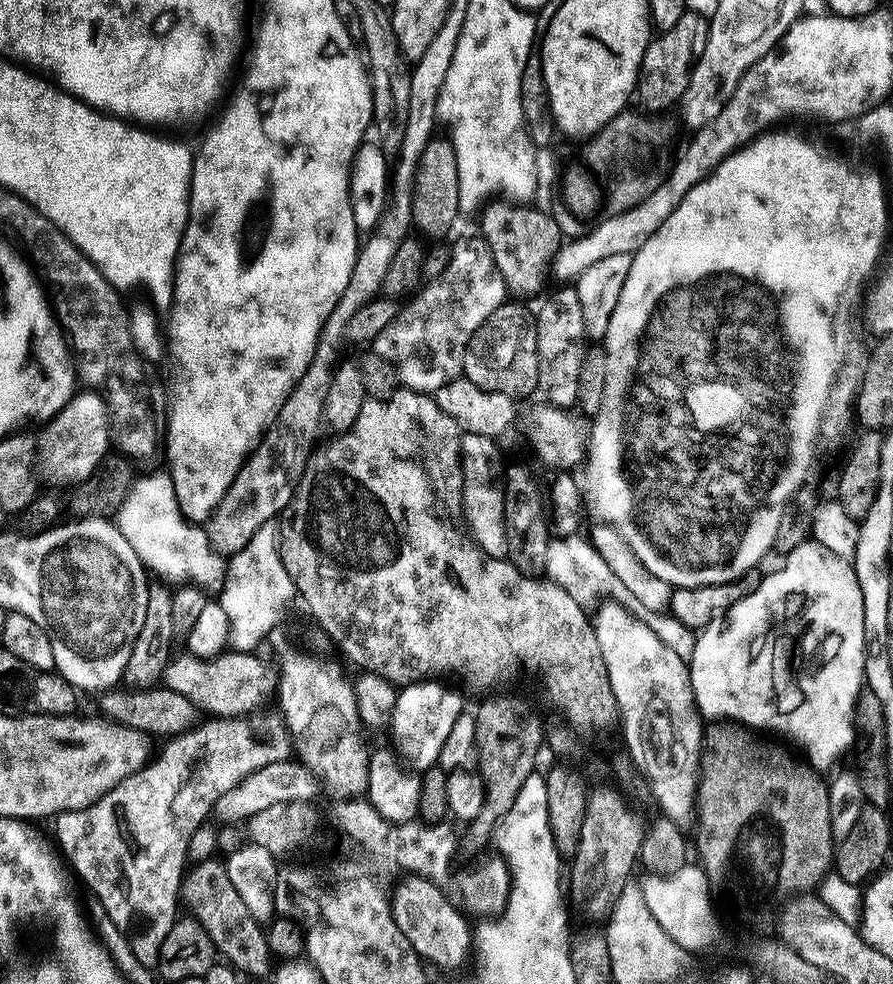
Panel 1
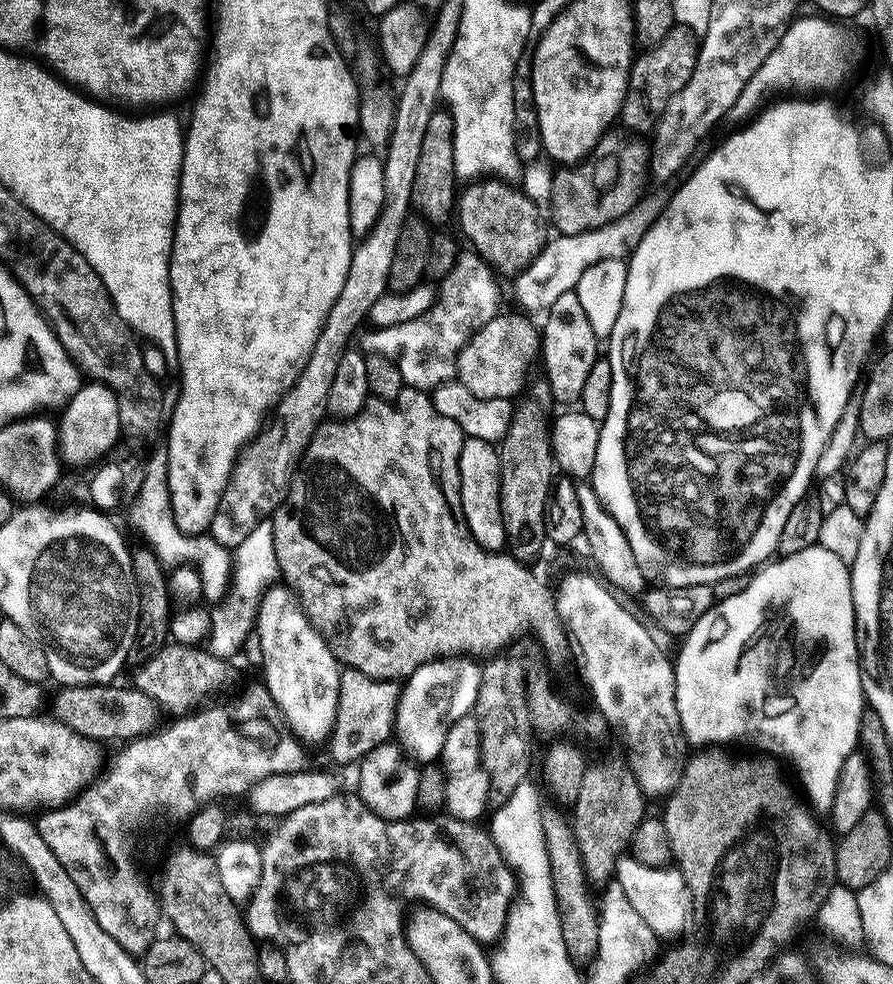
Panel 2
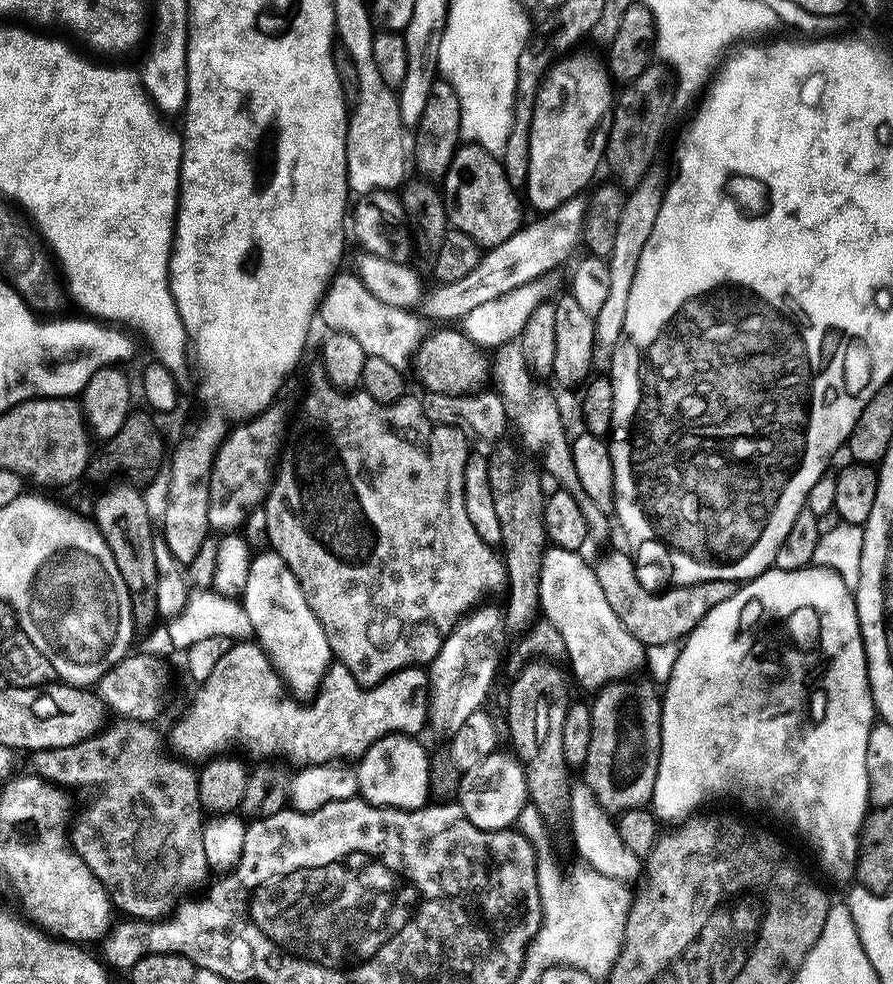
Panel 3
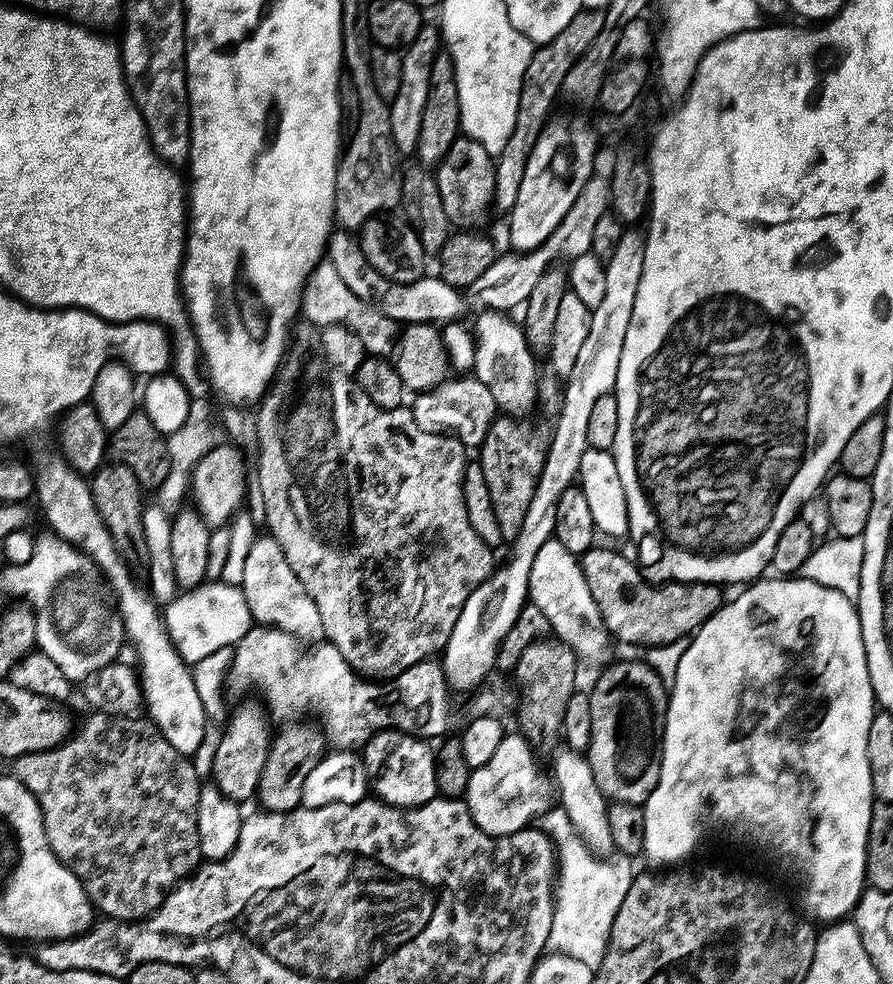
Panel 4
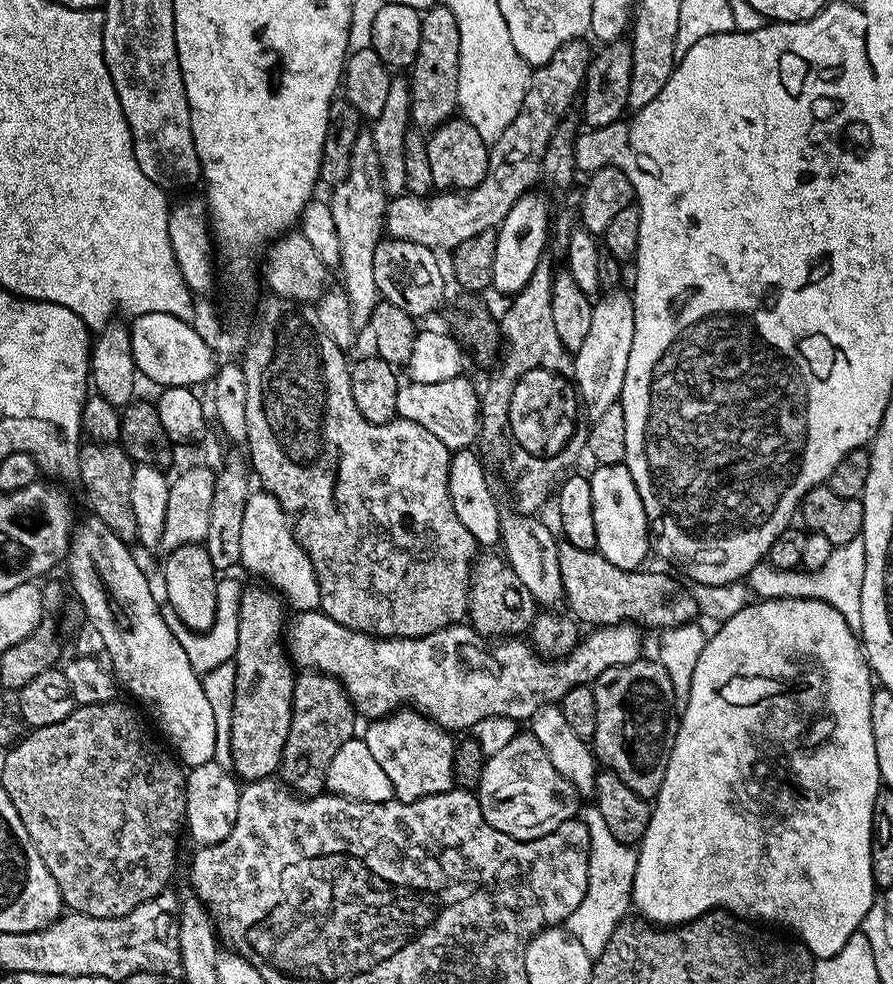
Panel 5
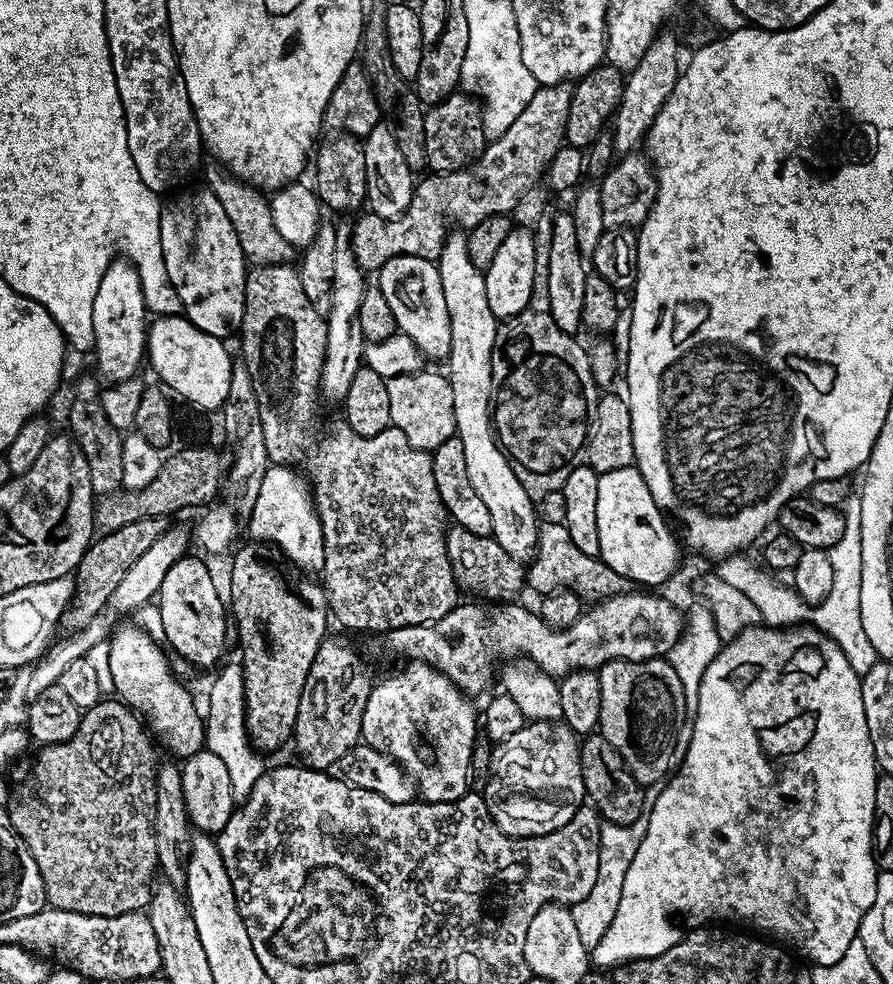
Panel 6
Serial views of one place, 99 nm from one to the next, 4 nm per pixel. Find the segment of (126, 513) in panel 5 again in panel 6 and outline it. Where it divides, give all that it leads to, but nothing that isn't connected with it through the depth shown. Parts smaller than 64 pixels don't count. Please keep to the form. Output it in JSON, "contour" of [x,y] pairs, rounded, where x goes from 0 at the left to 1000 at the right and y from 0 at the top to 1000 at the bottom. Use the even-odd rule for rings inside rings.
{"contour":[[[94,382],[85,390],[81,412],[76,415],[78,442],[87,449],[92,461],[96,461],[96,474],[101,474],[101,494],[109,505],[121,504],[139,496],[137,490],[137,449],[139,443],[119,425],[119,417],[112,408],[113,391]]]}

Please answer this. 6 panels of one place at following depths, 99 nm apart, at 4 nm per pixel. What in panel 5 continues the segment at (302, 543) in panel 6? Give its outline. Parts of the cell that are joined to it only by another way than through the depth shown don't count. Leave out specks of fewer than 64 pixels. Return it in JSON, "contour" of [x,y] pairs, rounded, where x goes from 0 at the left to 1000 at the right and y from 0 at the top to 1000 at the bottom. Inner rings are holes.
{"contour":[[[282,498],[275,506],[271,525],[270,567],[269,573],[278,581],[292,585],[295,592],[301,599],[308,600],[324,615],[331,617],[333,623],[352,622],[358,616],[358,597],[352,575],[343,563],[343,559],[331,550],[328,534],[325,532],[324,521],[300,500]]]}

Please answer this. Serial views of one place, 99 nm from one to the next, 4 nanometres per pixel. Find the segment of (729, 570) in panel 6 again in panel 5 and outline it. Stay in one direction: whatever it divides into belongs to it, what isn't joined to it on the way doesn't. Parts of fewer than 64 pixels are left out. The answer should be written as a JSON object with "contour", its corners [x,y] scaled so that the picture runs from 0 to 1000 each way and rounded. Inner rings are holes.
{"contour":[[[966,544],[952,551],[933,556],[929,567],[913,579],[871,579],[859,571],[844,574],[838,581],[835,593],[850,609],[907,608],[924,610],[940,622],[954,622],[959,618],[959,602],[965,604],[965,587],[970,583],[970,555]]]}

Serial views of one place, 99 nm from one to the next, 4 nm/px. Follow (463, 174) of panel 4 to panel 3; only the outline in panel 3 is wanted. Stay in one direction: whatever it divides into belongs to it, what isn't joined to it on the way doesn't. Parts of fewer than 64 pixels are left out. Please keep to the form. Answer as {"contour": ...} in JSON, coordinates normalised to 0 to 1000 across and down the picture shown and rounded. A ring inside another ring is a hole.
{"contour":[[[516,148],[511,151],[504,173],[495,184],[499,223],[505,231],[525,239],[539,253],[553,254],[588,227],[588,208],[583,196],[581,199],[578,195],[581,195],[579,188],[569,184],[563,166],[552,155],[532,148]]]}

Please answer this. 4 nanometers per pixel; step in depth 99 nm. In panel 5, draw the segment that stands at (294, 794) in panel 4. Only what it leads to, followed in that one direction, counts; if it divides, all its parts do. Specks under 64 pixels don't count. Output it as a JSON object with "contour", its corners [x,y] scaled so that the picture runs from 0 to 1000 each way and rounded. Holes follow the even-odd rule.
{"contour":[[[340,681],[331,688],[327,706],[327,729],[325,744],[320,746],[320,758],[316,770],[311,773],[311,789],[317,796],[334,809],[357,809],[364,804],[363,789],[366,778],[400,743],[401,725],[394,717],[390,702],[381,692],[363,683]]]}

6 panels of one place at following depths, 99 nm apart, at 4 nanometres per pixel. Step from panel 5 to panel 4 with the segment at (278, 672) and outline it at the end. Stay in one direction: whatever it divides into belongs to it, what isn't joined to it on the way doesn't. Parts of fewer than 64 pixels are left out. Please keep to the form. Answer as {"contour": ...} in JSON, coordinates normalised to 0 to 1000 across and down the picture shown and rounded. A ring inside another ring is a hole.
{"contour":[[[273,709],[264,721],[254,725],[254,736],[243,761],[235,765],[237,771],[236,796],[242,798],[252,810],[263,815],[282,813],[287,808],[289,791],[293,787],[293,778],[298,774],[298,766],[305,757],[307,740],[300,737],[301,725],[290,710]]]}

